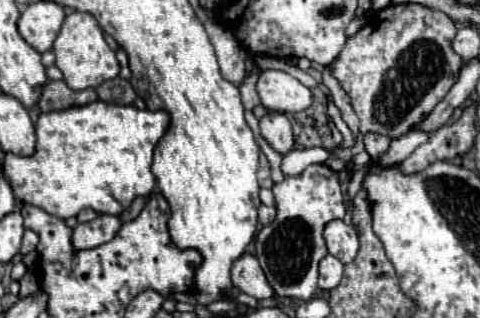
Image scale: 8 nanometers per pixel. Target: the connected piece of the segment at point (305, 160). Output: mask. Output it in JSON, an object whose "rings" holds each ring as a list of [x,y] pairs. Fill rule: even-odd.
{"rings":[[[321,147],[303,149],[303,151],[295,149],[283,157],[281,171],[283,171],[283,175],[301,175],[311,163],[325,163],[327,157],[329,157],[329,151],[325,151]]]}

